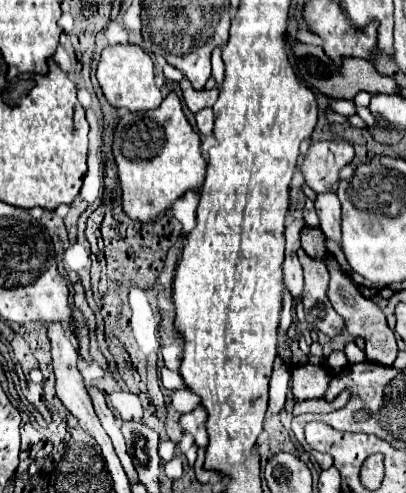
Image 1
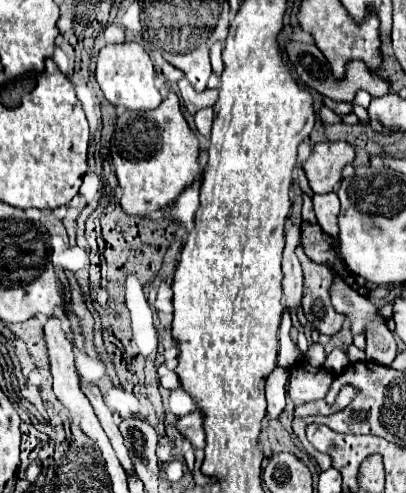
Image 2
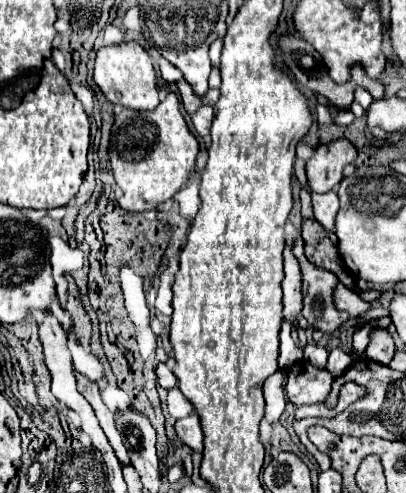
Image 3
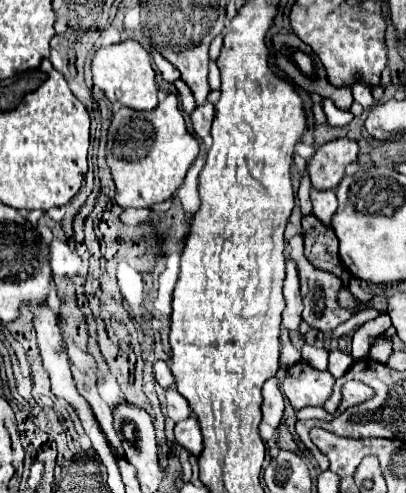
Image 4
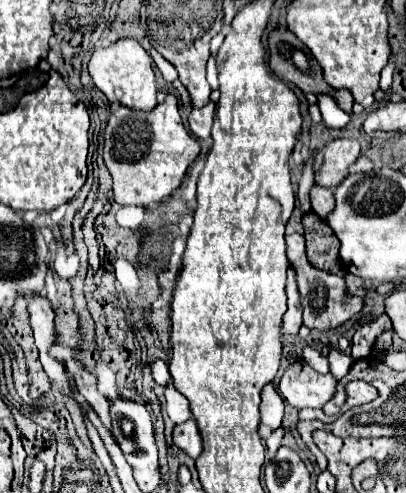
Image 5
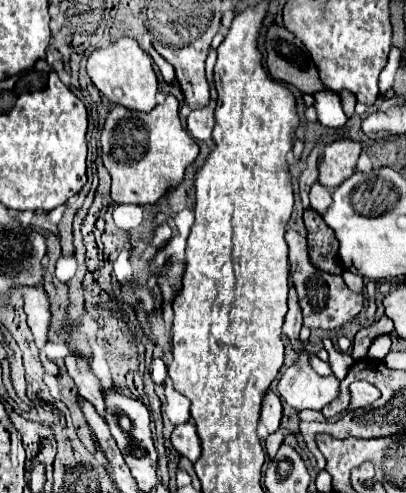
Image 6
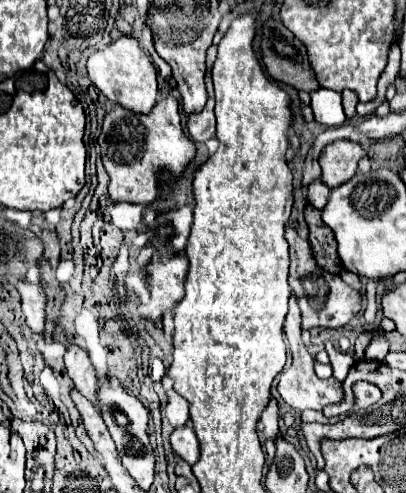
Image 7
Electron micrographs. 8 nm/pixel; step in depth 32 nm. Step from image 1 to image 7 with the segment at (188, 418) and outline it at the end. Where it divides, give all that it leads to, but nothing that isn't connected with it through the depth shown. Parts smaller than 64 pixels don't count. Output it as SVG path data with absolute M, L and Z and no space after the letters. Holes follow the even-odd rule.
M178 426L172 436L170 436L170 444L174 448L174 452L184 458L190 466L196 464L198 456L200 456L200 446L198 446L198 438L192 426Z

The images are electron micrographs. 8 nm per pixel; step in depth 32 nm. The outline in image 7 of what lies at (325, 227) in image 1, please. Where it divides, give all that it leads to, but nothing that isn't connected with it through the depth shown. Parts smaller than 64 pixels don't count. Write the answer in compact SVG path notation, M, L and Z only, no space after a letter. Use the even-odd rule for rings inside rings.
M316 180L308 186L308 200L316 210L322 210L324 204L328 204L328 196L330 196L330 190L326 188L324 182Z

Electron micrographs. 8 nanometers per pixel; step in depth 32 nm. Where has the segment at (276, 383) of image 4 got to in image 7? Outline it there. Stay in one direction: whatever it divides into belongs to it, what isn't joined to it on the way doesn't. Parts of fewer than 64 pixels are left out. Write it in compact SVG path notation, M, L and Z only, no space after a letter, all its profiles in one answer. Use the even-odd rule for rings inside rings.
M270 402L268 406L266 406L266 410L262 412L262 422L264 422L264 430L266 430L266 438L274 438L274 436L278 436L278 418L280 418L280 414L278 414L278 404L276 402Z

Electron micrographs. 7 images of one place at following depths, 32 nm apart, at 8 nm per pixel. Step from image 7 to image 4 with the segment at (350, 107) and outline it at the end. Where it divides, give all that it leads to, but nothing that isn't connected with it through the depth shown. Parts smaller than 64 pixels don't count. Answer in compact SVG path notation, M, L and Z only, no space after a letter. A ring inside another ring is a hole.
M280 32L274 36L274 52L278 56L280 70L298 86L308 92L316 92L330 98L340 110L350 110L352 90L350 86L334 86L328 82L320 58L312 54L312 48L304 44L296 34Z

